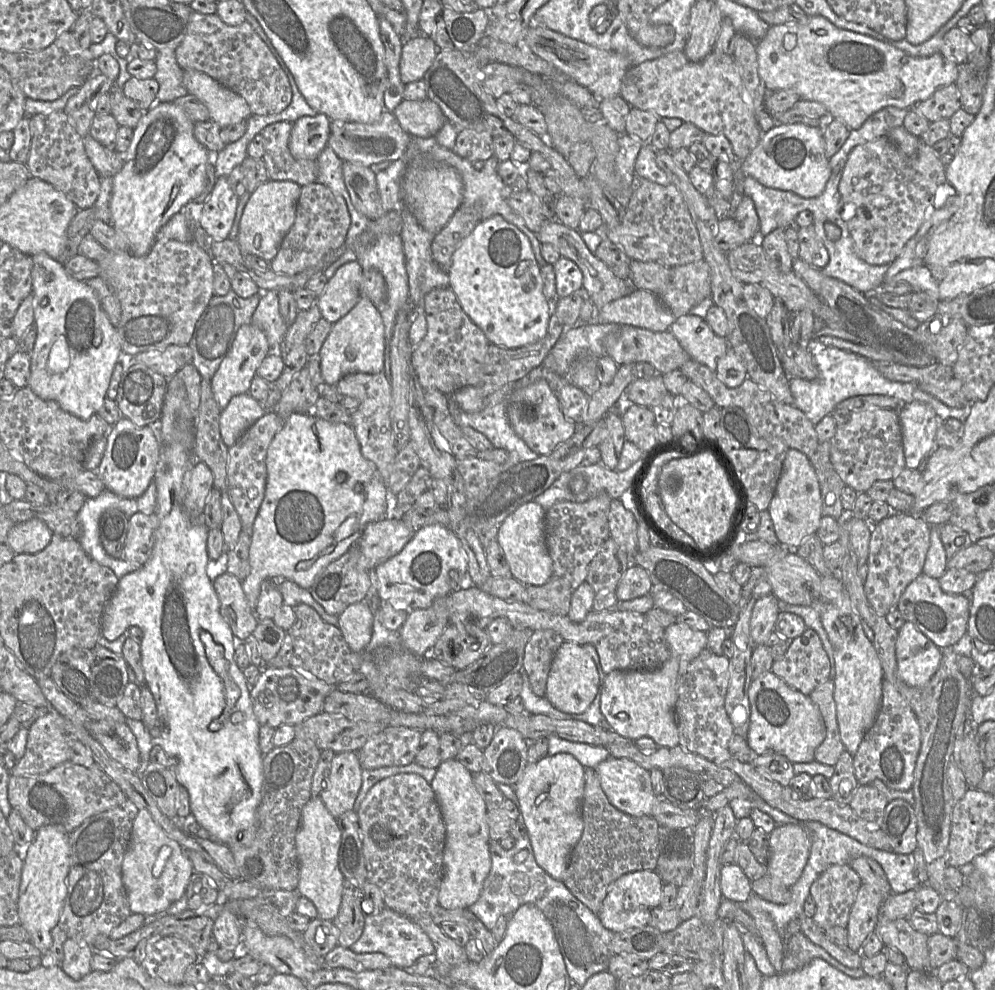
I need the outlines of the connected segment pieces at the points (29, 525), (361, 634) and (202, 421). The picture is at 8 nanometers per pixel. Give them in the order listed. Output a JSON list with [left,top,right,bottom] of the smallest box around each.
[[5,518,53,553],[337,600,374,653],[194,378,228,492]]

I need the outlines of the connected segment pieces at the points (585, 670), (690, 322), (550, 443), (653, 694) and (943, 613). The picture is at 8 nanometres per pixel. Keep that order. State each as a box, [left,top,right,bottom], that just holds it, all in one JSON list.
[[546,641,599,714],[669,315,730,372],[506,379,577,456],[600,623,707,747],[898,574,970,649]]

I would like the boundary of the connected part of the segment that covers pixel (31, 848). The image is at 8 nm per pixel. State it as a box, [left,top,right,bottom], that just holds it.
[18,825,69,956]

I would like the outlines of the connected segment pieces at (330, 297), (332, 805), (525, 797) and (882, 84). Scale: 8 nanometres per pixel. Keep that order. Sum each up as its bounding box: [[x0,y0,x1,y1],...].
[[317,261,363,324],[319,752,362,818],[514,753,585,881],[755,15,959,130]]

